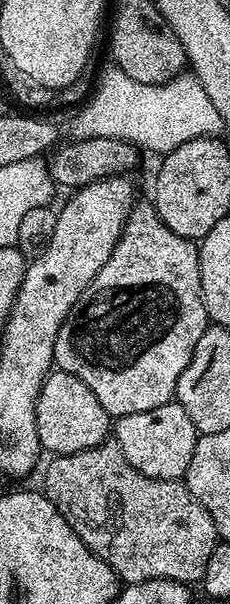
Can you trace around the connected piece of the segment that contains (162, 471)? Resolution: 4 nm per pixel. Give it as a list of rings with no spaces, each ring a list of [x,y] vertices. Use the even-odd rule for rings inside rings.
[[[174,401],[157,405],[157,409],[120,415],[113,423],[114,442],[121,445],[121,453],[125,453],[129,465],[145,473],[145,477],[154,479],[182,480],[189,469],[189,461],[193,461],[196,438],[197,432],[193,421],[189,421],[189,413]]]

